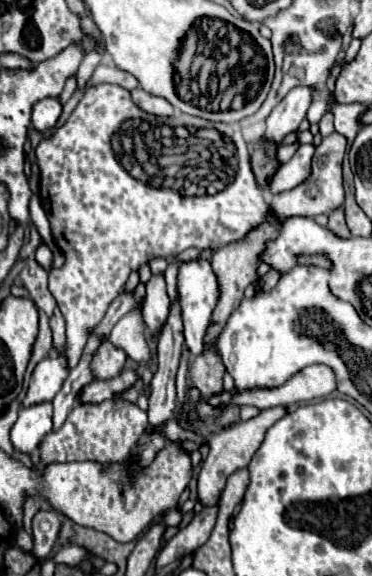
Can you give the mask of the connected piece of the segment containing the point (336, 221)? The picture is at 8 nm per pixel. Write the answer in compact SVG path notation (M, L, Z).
M339 207L339 209L335 209L335 211L329 213L329 229L331 229L335 235L339 235L339 237L349 237L349 235L351 235L349 229L347 229L347 225L345 225L343 207Z

